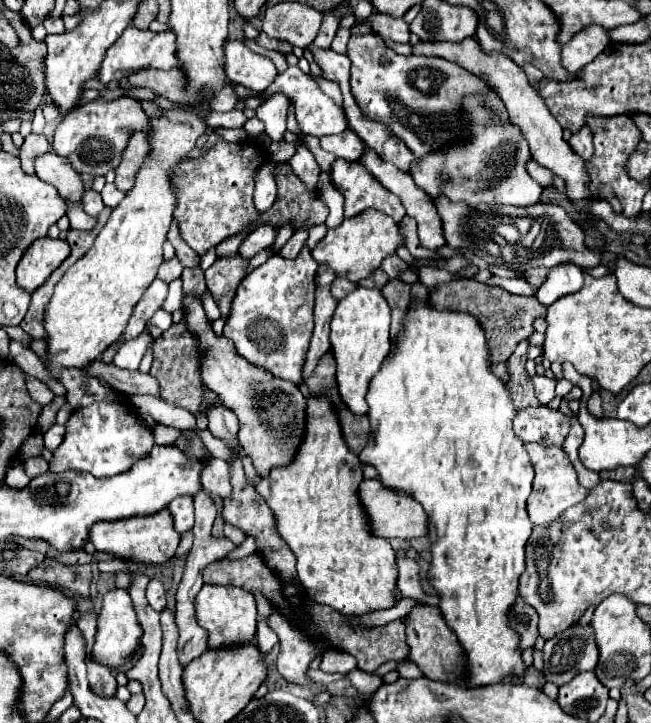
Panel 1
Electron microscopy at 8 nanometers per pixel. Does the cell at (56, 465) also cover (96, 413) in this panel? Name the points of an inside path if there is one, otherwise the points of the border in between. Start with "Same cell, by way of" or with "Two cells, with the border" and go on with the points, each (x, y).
Same cell, by way of (65, 448), (88, 435)

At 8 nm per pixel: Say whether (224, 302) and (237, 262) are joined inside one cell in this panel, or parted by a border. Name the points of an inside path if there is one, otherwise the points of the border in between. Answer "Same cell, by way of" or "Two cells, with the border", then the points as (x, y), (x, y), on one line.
Same cell, by way of (232, 282)

